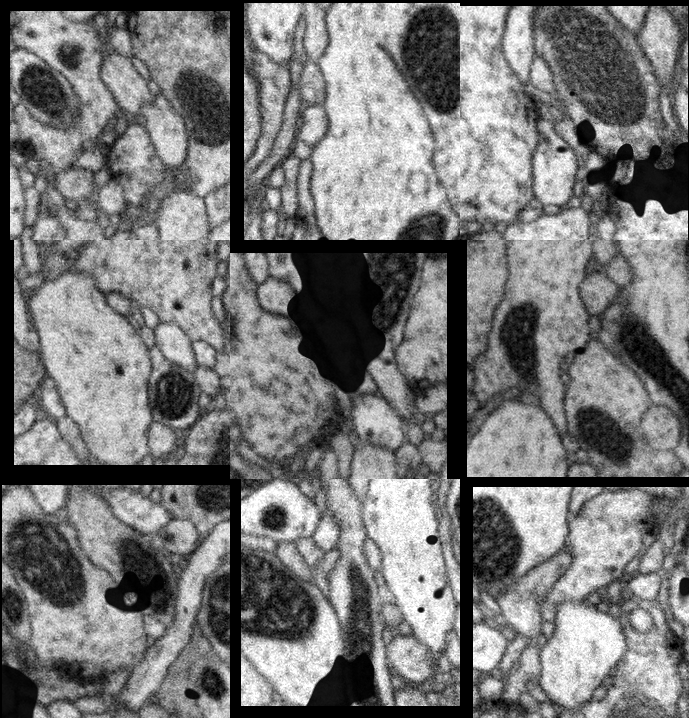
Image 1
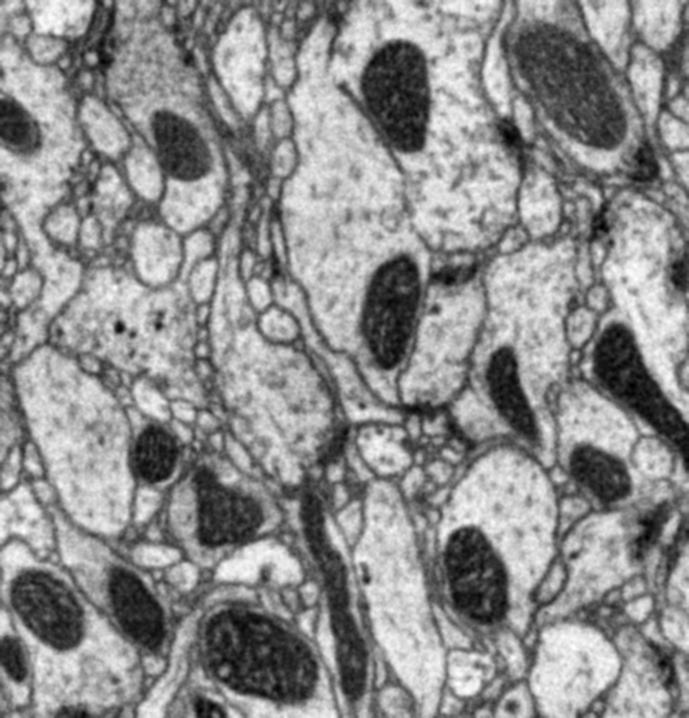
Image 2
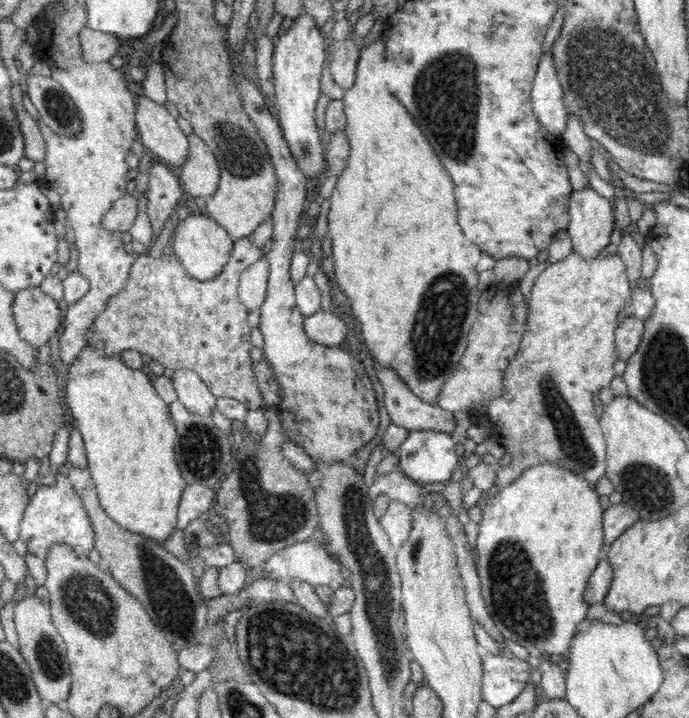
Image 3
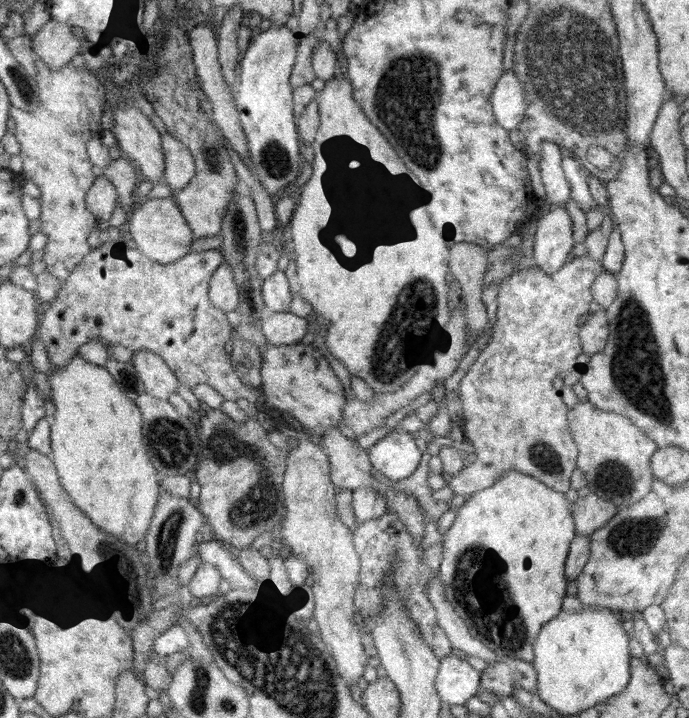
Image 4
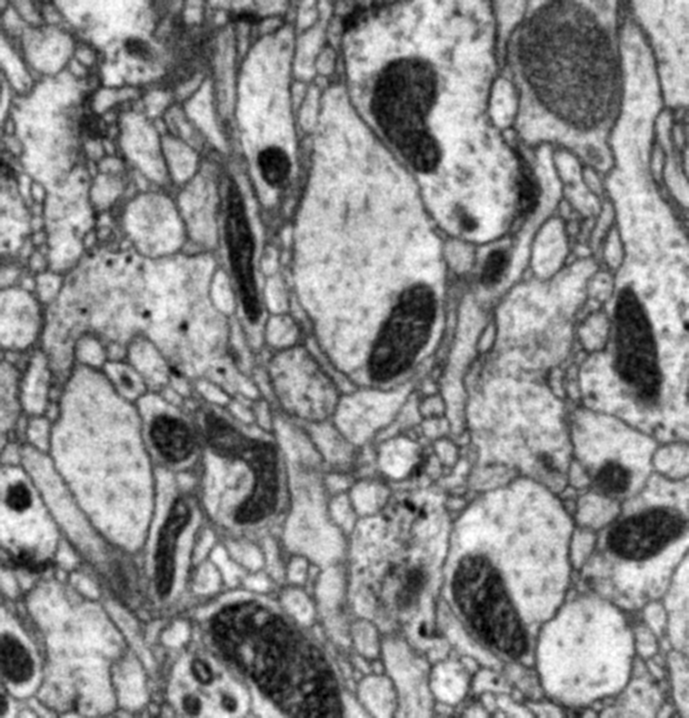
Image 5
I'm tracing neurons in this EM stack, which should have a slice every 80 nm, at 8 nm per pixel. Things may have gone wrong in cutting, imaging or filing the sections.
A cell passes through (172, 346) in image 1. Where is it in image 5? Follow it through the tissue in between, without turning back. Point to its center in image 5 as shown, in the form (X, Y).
(142, 355)

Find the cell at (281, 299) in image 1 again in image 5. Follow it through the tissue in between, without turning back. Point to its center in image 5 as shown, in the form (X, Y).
(282, 332)

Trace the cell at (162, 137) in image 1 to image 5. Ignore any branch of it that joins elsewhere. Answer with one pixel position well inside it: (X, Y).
(182, 161)

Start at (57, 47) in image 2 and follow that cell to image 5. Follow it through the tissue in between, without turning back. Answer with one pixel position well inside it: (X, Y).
(47, 49)

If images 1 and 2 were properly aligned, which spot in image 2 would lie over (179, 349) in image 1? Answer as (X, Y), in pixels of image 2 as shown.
(159, 410)

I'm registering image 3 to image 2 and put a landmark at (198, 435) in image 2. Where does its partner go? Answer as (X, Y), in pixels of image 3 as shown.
(245, 435)

